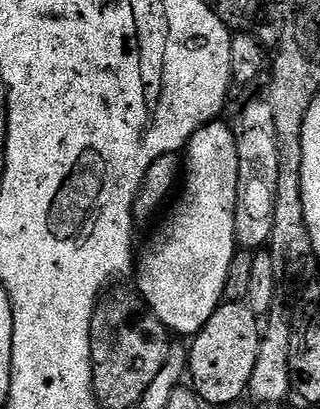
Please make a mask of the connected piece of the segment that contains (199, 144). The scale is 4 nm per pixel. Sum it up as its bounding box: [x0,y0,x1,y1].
[136,122,240,338]

